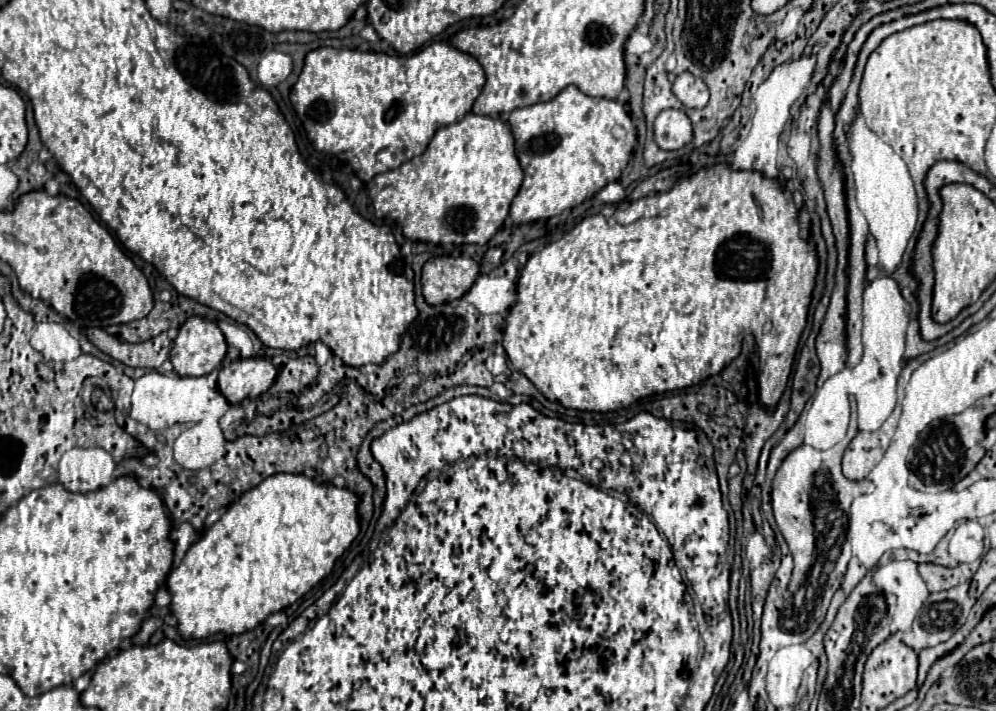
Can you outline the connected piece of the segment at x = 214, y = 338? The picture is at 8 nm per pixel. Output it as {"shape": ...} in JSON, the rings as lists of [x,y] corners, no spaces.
{"shape":[[[190,317],[178,331],[170,361],[178,375],[200,377],[220,367],[226,355],[226,339],[214,321]]]}

